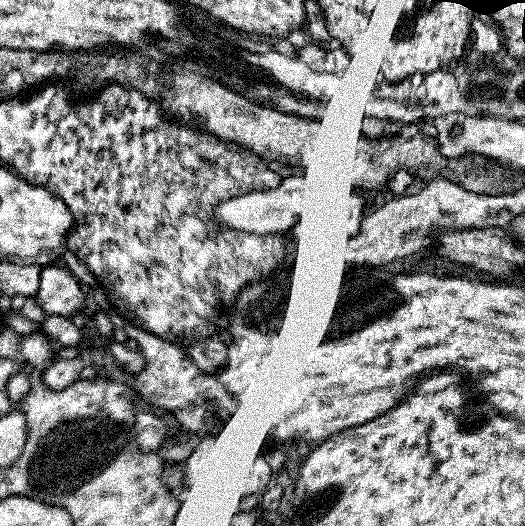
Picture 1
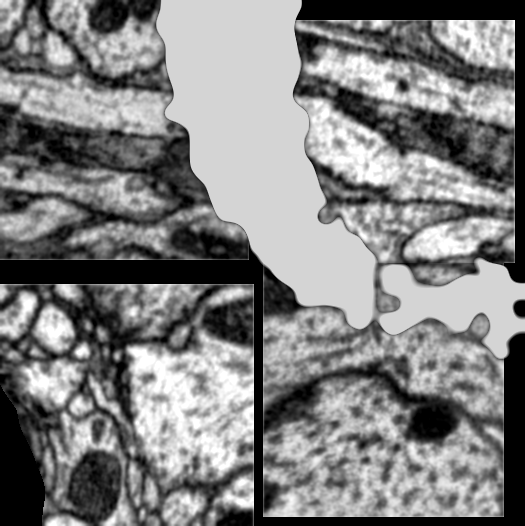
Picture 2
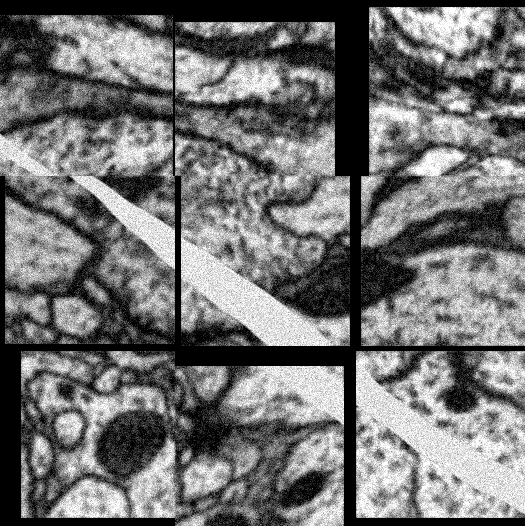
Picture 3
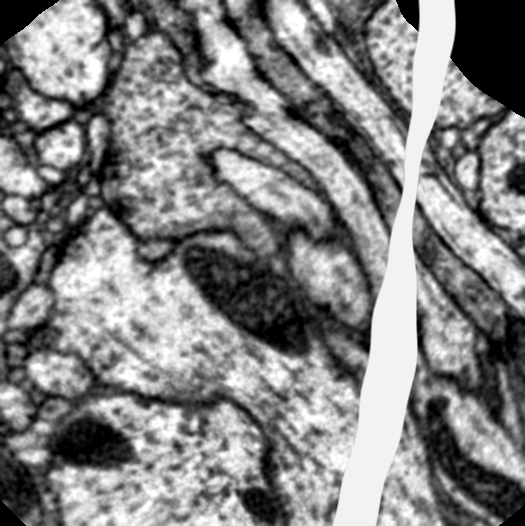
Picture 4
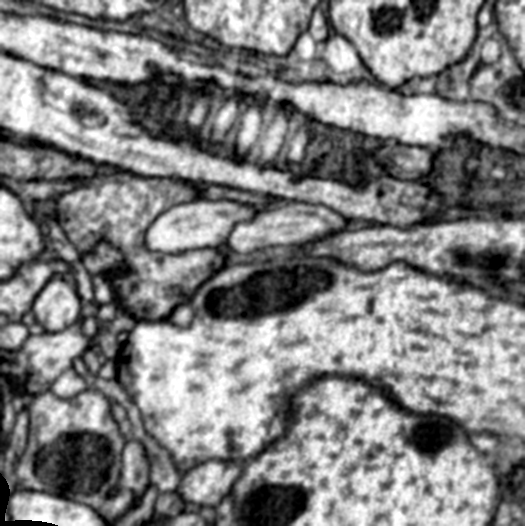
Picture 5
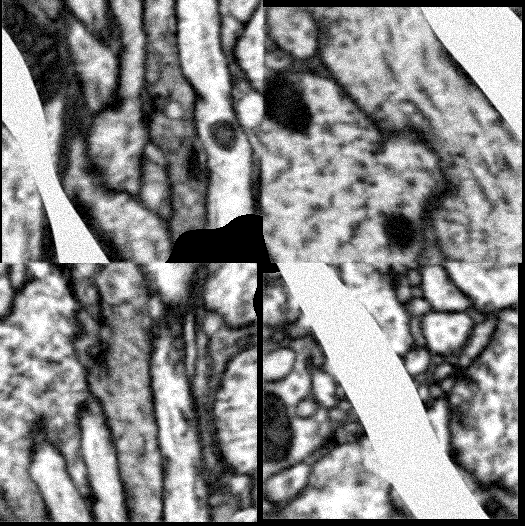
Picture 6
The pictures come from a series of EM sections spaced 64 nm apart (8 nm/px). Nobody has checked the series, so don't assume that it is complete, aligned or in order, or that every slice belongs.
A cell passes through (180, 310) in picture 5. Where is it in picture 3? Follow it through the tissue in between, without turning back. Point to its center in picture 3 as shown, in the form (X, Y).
(208, 376)

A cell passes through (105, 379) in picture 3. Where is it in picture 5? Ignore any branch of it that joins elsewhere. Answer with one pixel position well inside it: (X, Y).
(69, 384)

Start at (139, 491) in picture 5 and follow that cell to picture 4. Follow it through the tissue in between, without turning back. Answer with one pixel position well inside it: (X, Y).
(29, 310)

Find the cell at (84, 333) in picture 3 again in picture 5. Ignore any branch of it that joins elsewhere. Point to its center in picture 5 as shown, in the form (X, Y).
(57, 306)

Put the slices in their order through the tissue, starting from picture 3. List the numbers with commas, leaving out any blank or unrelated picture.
3, 1, 6, 4, 2, 5

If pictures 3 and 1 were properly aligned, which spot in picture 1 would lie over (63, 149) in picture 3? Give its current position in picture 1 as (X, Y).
(54, 114)

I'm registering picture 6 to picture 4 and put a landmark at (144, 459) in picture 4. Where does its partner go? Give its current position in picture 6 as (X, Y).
(309, 137)

